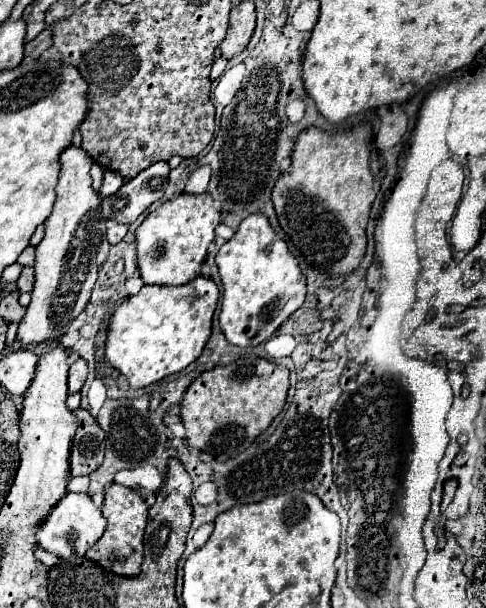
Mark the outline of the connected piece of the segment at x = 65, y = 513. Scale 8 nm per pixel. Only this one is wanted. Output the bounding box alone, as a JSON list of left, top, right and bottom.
[37,493,105,559]

